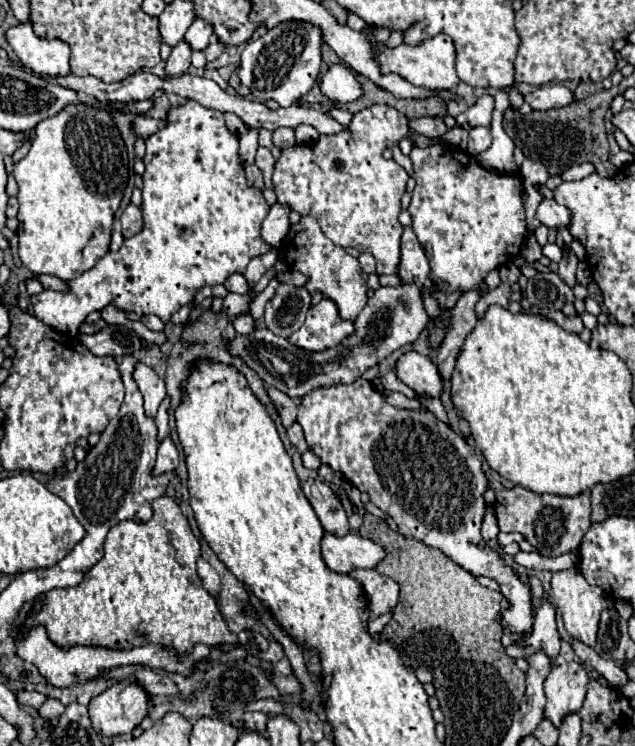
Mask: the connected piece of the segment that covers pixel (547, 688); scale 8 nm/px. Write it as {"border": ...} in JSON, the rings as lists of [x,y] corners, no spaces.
{"border":[[[578,662],[554,666],[550,676],[544,680],[544,718],[550,720],[556,728],[560,728],[562,720],[566,718],[566,712],[578,712],[582,708],[588,682],[590,678],[584,666]]]}

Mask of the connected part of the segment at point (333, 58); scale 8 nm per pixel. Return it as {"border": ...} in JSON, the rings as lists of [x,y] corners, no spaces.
{"border":[[[322,44],[321,53],[322,64],[320,74],[322,77],[324,75],[324,72],[326,72],[326,68],[328,68],[330,64],[336,64],[336,62],[340,62],[340,58],[338,58],[338,56],[336,56],[336,52],[334,52],[330,46],[326,46],[326,44]]]}

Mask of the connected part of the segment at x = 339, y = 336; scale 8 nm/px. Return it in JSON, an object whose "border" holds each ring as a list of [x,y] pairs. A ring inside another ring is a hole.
{"border":[[[322,298],[318,306],[310,308],[302,328],[288,340],[298,348],[320,352],[338,346],[350,334],[354,334],[354,322],[342,320],[338,316],[338,306],[334,304],[334,300]]]}

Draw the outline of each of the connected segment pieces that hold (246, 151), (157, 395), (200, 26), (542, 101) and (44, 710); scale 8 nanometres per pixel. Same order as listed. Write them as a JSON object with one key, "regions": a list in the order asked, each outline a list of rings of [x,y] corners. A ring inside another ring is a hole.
{"regions":[[[[250,128],[244,136],[240,136],[240,158],[244,166],[254,164],[256,148],[258,148],[258,130]]],[[[136,364],[134,370],[134,380],[144,396],[144,410],[148,416],[156,416],[156,410],[162,402],[162,398],[166,396],[166,386],[164,380],[158,378],[158,374],[148,368],[146,364]]],[[[196,18],[196,20],[190,24],[188,32],[186,32],[186,42],[190,44],[192,50],[204,50],[204,48],[208,46],[212,34],[214,34],[212,26],[210,26],[208,22]]],[[[544,84],[530,92],[524,92],[524,102],[530,104],[534,110],[552,110],[566,106],[574,100],[572,92],[562,84]]],[[[48,698],[38,709],[38,713],[42,717],[57,720],[64,710],[64,705],[58,699]]]]}

